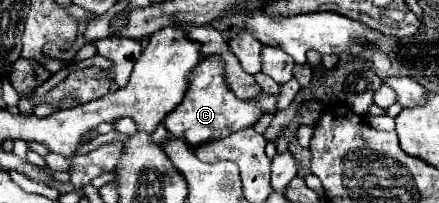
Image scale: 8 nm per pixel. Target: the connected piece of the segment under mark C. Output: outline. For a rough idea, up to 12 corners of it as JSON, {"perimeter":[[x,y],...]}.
{"perimeter":[[222,60],[190,74],[184,100],[164,118],[198,146],[276,112],[276,96],[238,100]]}

